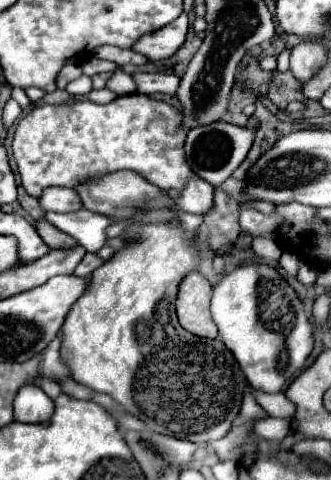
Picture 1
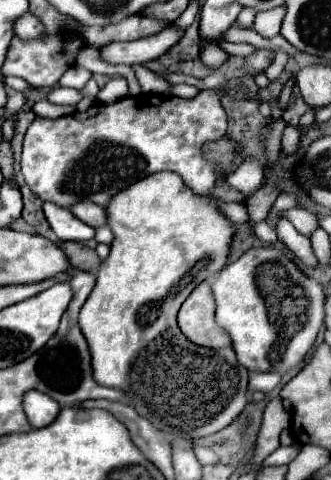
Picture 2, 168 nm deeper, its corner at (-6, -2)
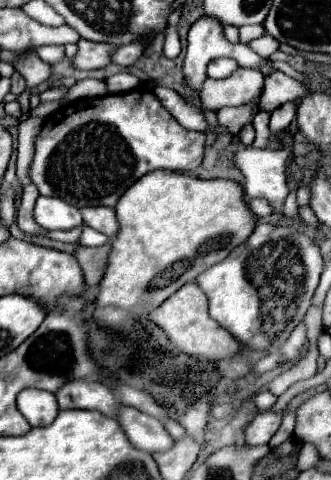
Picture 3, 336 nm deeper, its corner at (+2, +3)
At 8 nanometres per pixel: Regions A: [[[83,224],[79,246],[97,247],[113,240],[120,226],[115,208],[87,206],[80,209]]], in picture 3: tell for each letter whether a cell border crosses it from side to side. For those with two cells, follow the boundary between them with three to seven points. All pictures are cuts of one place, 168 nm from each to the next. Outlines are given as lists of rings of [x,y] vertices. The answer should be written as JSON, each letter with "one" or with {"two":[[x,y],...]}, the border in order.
{"A":{"two":[[83,223],[87,223],[100,231],[109,240]]}}

